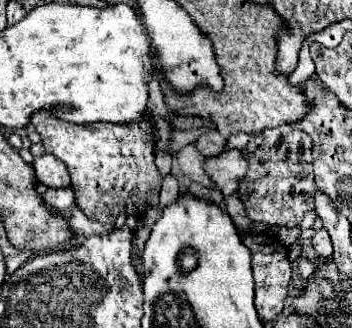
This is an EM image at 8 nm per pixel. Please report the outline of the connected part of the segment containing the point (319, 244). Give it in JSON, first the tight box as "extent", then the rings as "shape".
{"extent":[311,228,333,258],"shape":[[[323,228],[313,232],[311,244],[313,244],[313,248],[315,248],[315,252],[317,252],[319,258],[331,258],[331,254],[333,254],[333,246],[331,246],[329,234],[327,234]]]}

